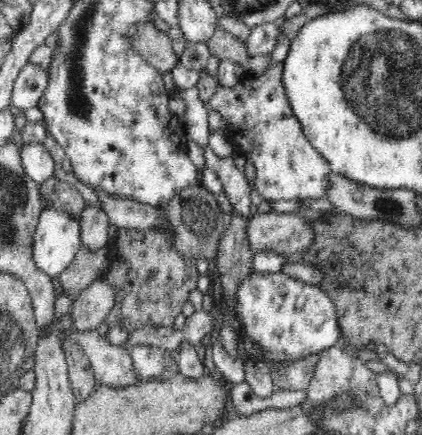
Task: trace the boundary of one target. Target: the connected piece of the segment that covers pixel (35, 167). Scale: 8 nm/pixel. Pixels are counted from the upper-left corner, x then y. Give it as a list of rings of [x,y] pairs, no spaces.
[[[43,142],[20,144],[19,155],[21,155],[21,164],[25,173],[33,181],[42,184],[54,176],[53,166],[55,166],[55,162]]]

